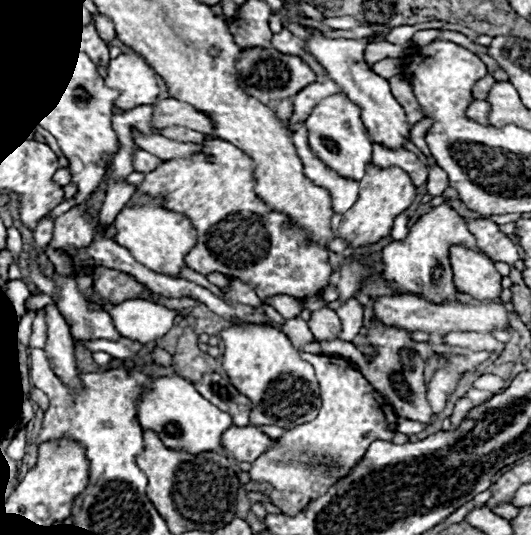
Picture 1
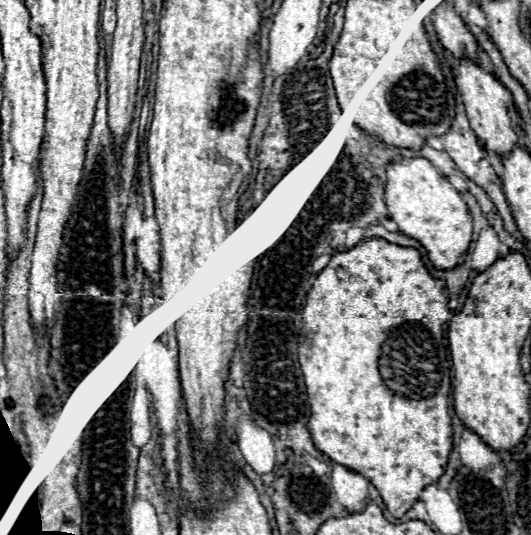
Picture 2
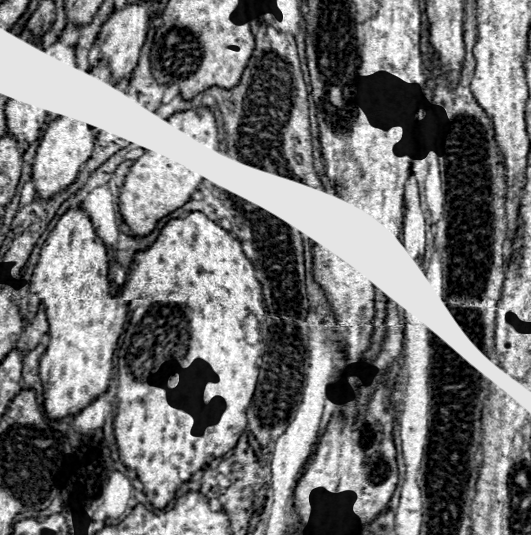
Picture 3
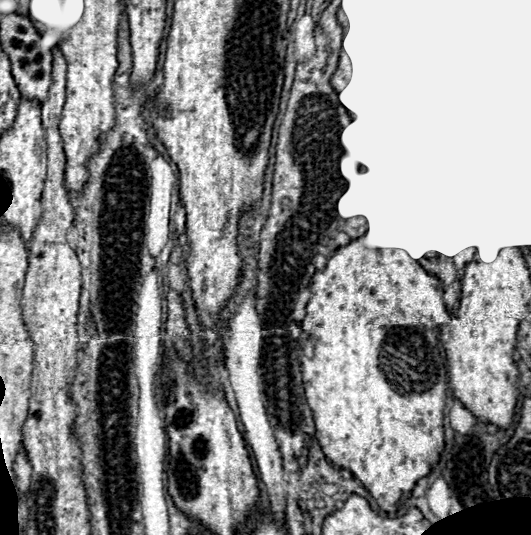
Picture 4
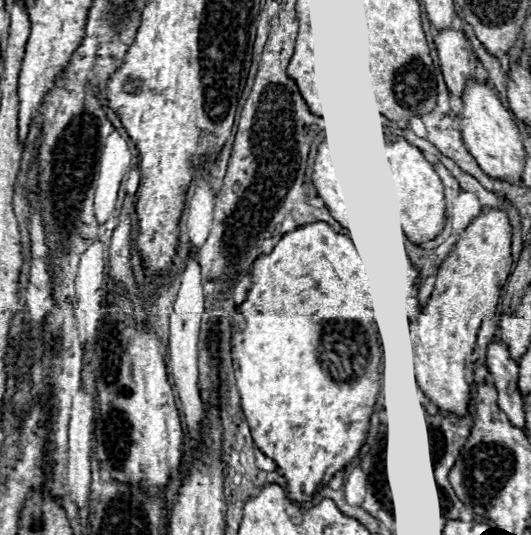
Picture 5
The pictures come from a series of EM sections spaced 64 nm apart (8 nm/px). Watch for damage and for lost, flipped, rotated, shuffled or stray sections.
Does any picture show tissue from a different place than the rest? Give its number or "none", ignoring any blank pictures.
1

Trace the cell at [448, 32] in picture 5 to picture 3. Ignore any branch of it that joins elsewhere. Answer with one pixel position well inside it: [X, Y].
[121, 36]

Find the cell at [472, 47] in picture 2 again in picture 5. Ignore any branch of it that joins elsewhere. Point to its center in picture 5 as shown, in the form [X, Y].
[439, 2]

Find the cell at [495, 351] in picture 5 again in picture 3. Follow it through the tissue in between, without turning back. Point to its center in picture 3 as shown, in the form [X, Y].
[8, 372]

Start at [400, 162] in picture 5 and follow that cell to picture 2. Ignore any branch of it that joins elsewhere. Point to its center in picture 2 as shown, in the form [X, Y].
[426, 206]

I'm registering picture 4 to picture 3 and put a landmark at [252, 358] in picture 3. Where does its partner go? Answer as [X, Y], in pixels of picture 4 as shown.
[312, 373]

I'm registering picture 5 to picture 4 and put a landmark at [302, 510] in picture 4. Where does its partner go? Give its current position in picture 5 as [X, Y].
[228, 495]

